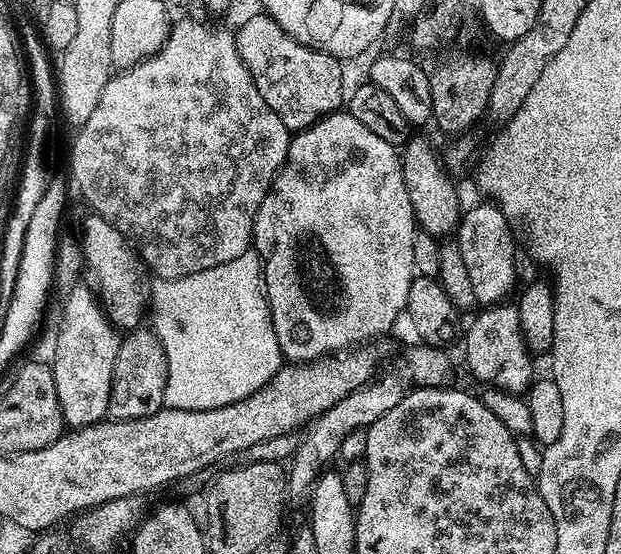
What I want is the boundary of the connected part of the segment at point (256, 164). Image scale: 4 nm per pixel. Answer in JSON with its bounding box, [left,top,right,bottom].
[69,21,291,281]

